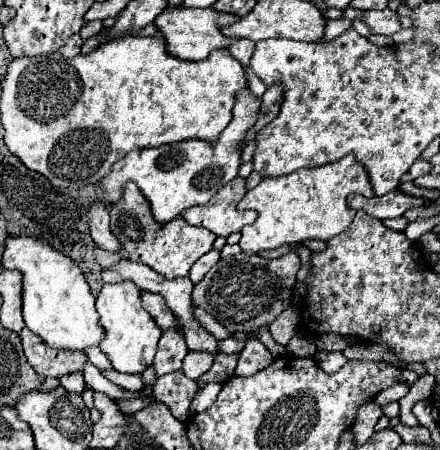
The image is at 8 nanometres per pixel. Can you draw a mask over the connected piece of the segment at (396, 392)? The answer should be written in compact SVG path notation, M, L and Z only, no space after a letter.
M394 383L394 385L390 385L388 389L380 392L375 397L374 401L382 407L382 405L386 405L386 403L400 401L408 391L410 391L410 387L408 387L408 385L404 385L404 383Z

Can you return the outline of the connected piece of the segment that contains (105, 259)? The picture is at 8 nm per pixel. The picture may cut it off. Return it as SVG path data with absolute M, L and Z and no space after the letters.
M96 249L96 257L98 257L100 267L110 269L110 267L114 265L114 261L120 261L120 259L122 259L122 253L104 253L104 251L98 251L98 249Z

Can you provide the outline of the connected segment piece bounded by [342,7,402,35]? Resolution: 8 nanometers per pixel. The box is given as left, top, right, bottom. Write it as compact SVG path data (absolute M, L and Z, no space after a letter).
M352 7L342 9L344 19L348 21L362 21L370 27L372 33L380 33L380 35L394 35L396 31L400 31L400 17L392 11L392 9L382 9L382 11L358 11Z

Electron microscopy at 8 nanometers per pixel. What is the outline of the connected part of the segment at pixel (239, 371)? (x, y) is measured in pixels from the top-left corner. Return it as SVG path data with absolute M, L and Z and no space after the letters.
M246 341L246 347L242 349L238 365L234 369L234 375L250 377L250 375L262 371L264 367L268 367L272 361L274 361L274 357L260 341Z

